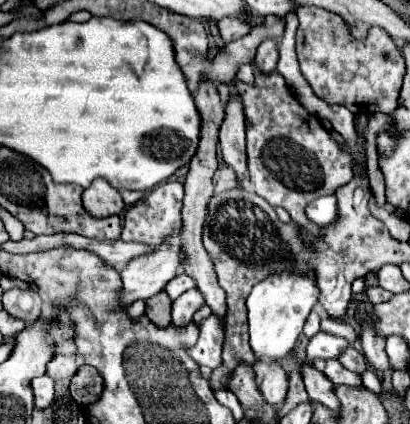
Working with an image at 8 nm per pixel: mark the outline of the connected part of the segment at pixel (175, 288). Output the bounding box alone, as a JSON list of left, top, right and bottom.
[165,272,195,300]

